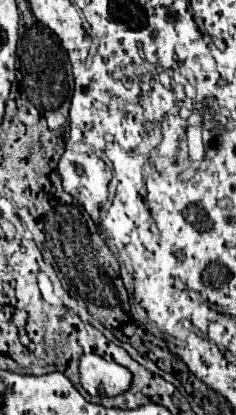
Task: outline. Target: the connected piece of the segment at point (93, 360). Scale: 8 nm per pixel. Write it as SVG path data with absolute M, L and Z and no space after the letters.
M83 354L79 358L79 378L81 386L91 394L91 396L117 396L129 390L131 386L131 372L115 362L107 362L105 358L97 354Z

